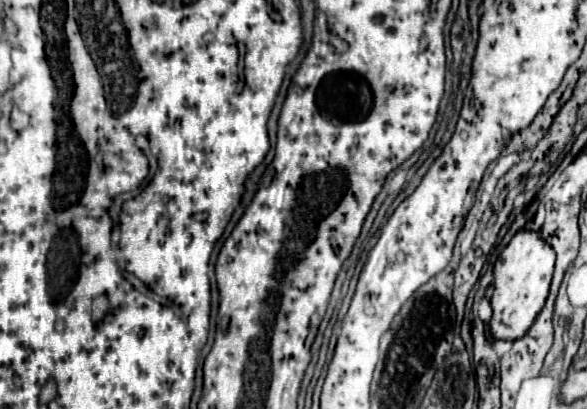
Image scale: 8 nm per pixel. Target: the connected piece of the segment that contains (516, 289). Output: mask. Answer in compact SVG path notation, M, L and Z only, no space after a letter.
M523 228L511 238L511 242L503 248L493 268L495 292L491 296L493 318L489 322L493 338L515 340L531 328L535 316L545 306L545 298L549 294L549 284L553 278L553 266L555 266L555 250L541 238L539 232Z

